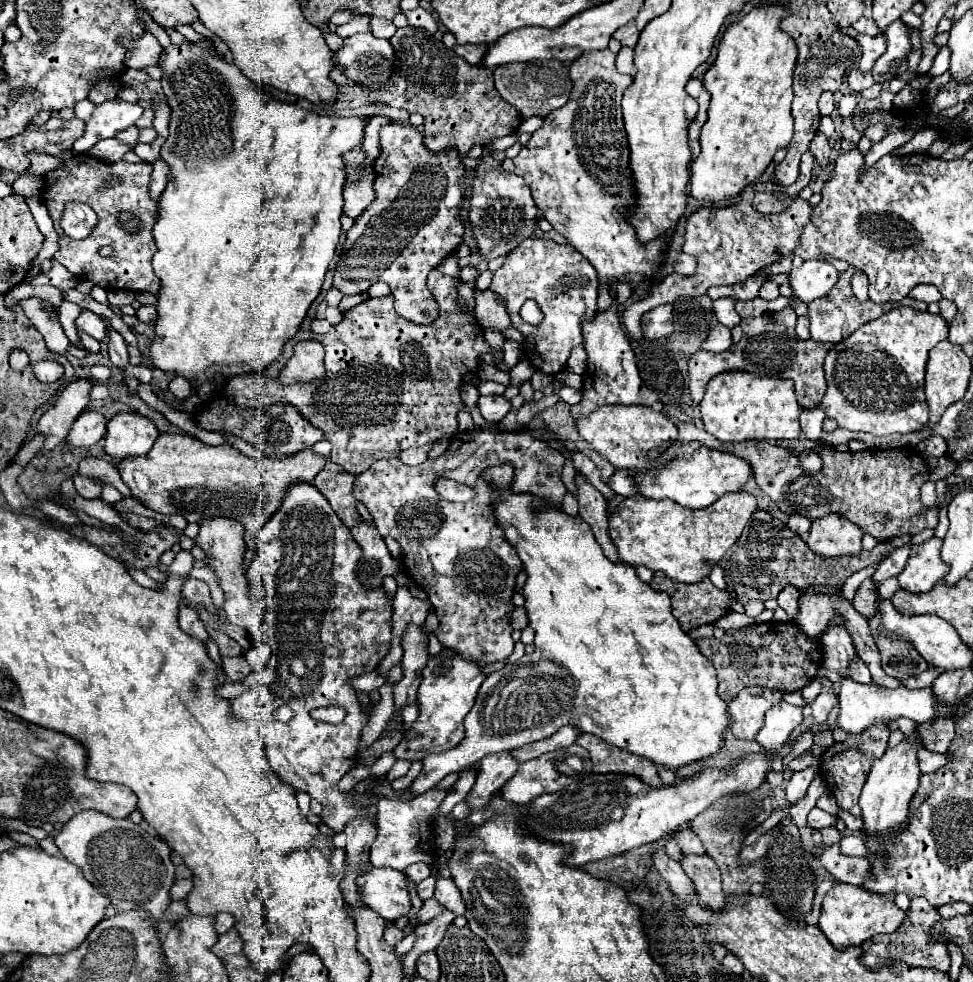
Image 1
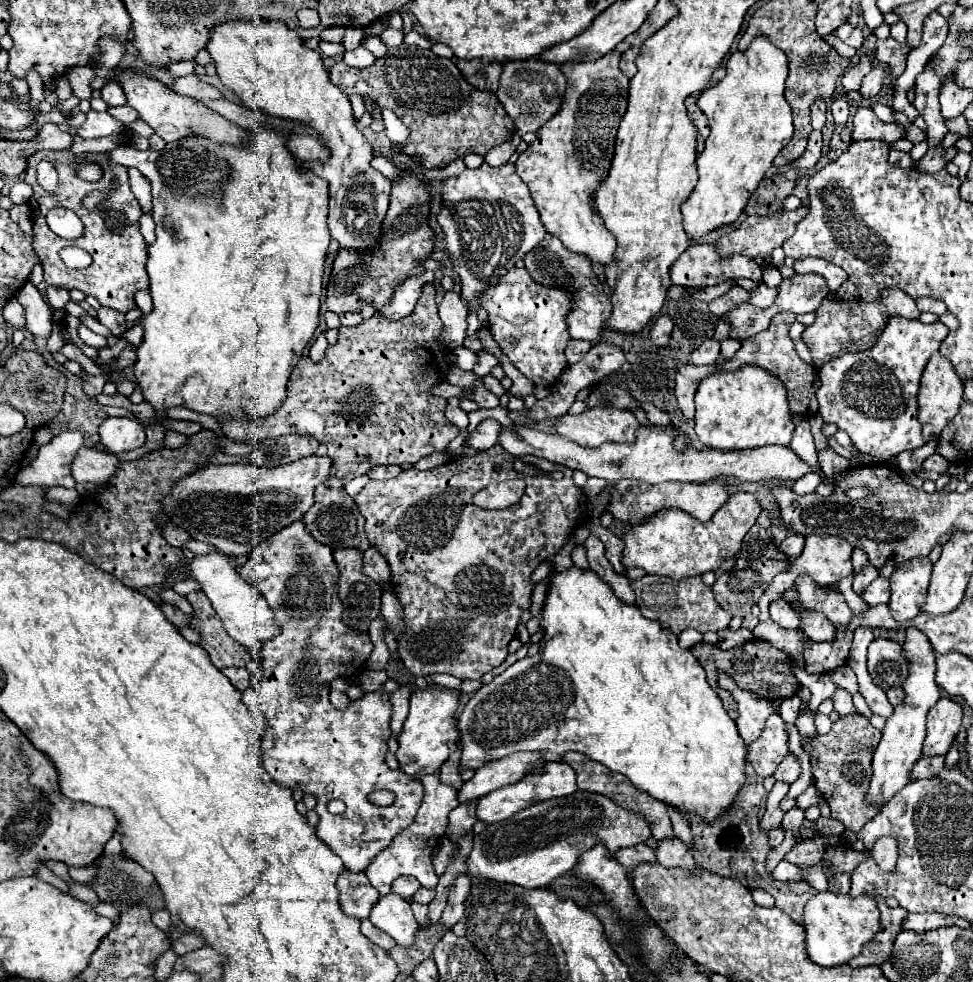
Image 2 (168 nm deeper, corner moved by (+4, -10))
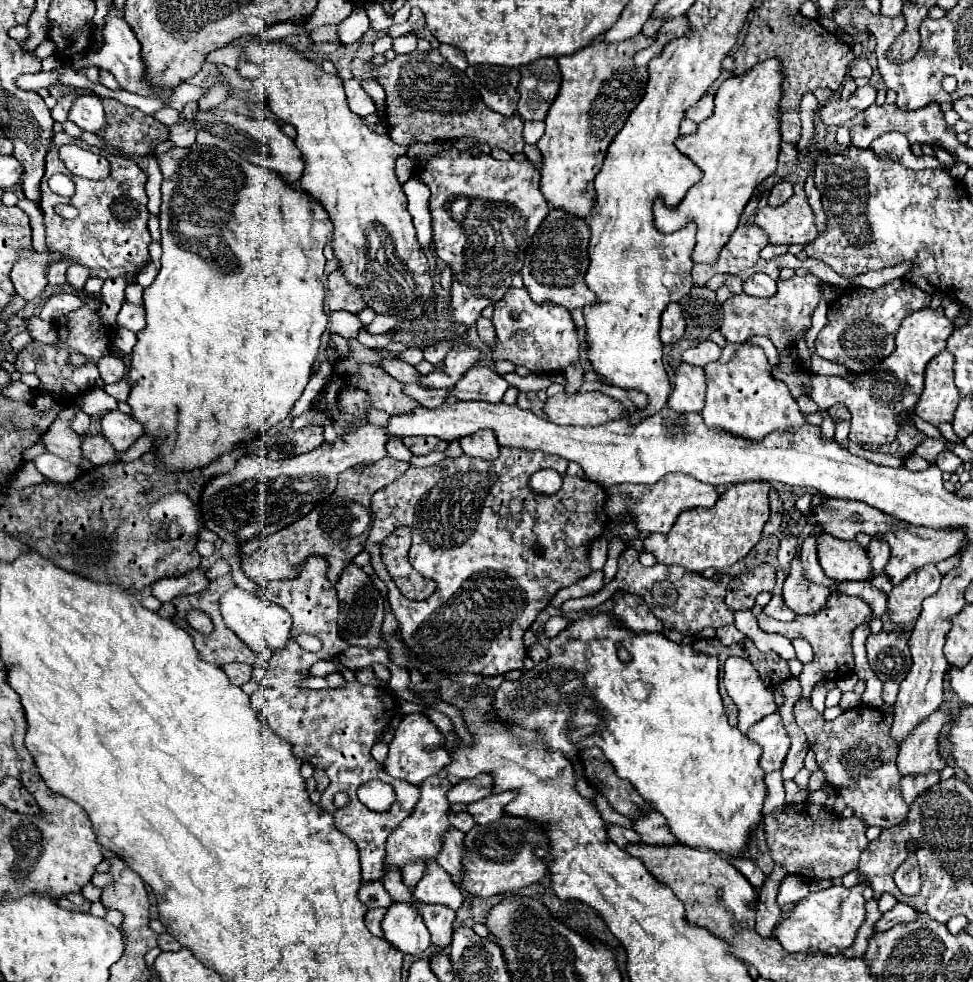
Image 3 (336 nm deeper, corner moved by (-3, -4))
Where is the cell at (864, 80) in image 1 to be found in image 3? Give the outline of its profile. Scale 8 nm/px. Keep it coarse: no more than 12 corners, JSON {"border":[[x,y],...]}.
{"border":[[856,60],[850,76],[872,76],[872,66],[866,60]]}

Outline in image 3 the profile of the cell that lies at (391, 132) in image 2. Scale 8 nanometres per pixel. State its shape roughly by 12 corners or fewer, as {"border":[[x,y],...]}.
{"border":[[284,42],[232,44],[298,130],[300,188],[376,312],[422,316],[434,282],[394,162],[342,78]]}

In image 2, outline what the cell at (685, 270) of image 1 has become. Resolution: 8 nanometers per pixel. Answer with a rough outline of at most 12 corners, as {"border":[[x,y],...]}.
{"border":[[715,244],[689,246],[671,268],[683,288],[731,278],[761,282],[763,268]]}

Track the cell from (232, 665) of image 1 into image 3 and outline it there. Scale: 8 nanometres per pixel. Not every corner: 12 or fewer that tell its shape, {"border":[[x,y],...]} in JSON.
{"border":[[232,662],[222,666],[232,684],[246,684],[252,666]]}

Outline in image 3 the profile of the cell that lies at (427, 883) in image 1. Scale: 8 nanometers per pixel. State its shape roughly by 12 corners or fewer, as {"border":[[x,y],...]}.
{"border":[[428,862],[414,896],[452,910],[464,900],[446,870]]}

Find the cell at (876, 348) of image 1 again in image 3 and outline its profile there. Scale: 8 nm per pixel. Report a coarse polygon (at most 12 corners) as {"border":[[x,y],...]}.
{"border":[[906,316],[868,374],[814,376],[812,400],[844,404],[850,442],[894,442],[912,424],[926,364],[954,324]]}

